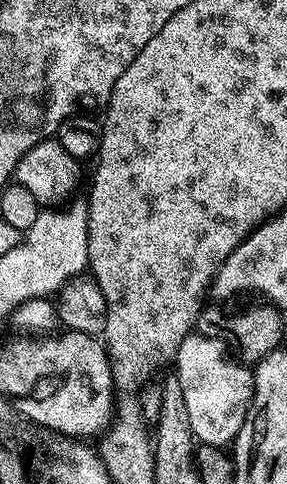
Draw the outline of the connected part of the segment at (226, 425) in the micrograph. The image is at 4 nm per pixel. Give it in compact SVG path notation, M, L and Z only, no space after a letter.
M195 331L182 339L182 347L178 347L174 358L174 373L181 381L183 398L186 401L186 412L192 435L201 445L231 446L248 414L248 405L252 401L253 370L243 363L235 363L227 354L225 346L220 342L203 337Z

